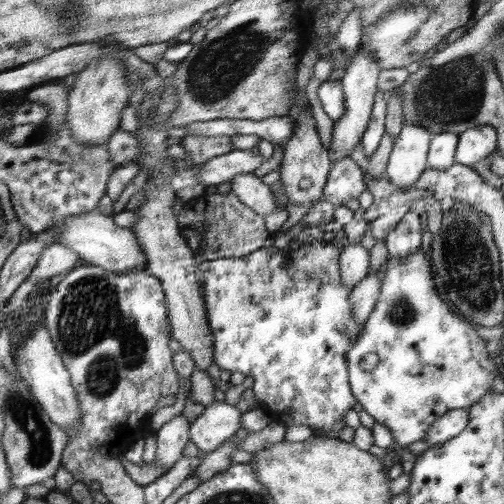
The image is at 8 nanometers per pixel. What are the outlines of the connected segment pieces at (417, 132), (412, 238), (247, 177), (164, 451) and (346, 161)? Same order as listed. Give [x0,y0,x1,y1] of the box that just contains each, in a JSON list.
[[386,125,432,188],[384,208,422,257],[229,173,281,217],[155,413,191,470],[323,156,366,206]]

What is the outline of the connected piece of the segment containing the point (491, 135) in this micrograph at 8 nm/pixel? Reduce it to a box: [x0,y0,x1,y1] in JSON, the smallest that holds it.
[455,126,498,167]

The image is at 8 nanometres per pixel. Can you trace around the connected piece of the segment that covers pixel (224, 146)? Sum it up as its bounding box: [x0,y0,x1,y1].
[182,135,234,165]

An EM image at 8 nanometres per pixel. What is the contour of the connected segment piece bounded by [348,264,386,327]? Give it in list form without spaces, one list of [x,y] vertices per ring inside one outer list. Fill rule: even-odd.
[[[386,264],[376,274],[367,275],[363,280],[360,280],[360,283],[356,284],[350,292],[348,300],[350,300],[352,314],[354,314],[358,326],[364,325],[366,319],[374,311],[374,306],[378,303],[380,285],[382,285],[382,279],[384,279],[384,269],[386,269]]]

